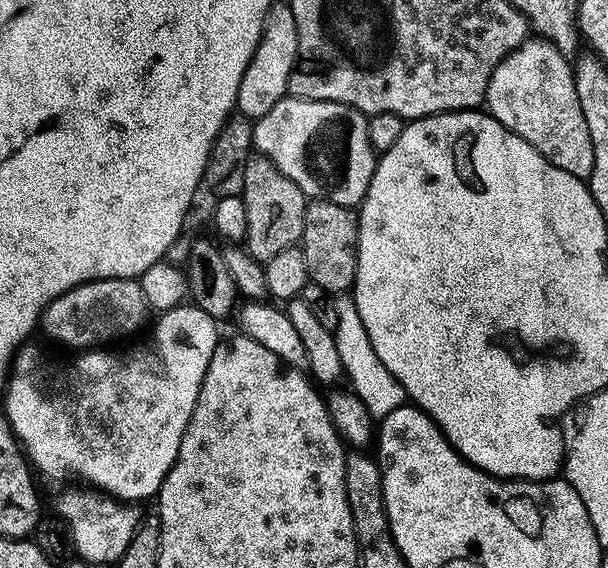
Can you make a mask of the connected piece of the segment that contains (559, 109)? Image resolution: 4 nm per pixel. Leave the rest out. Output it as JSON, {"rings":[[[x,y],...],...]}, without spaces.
{"rings":[[[528,38],[516,50],[512,50],[496,66],[488,82],[485,107],[489,115],[497,118],[512,134],[524,138],[548,162],[568,170],[568,174],[588,178],[592,174],[592,138],[588,138],[588,125],[580,111],[580,98],[576,98],[574,70],[571,61],[556,50],[547,40]]]}

